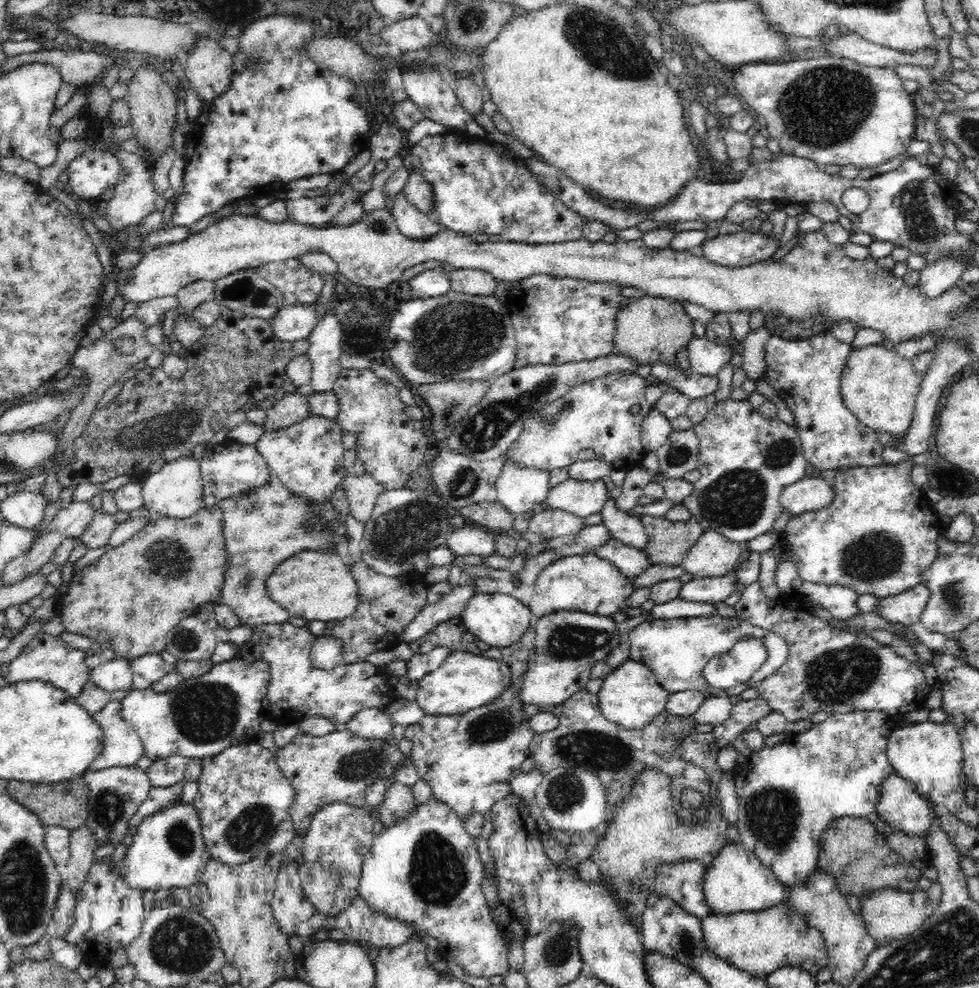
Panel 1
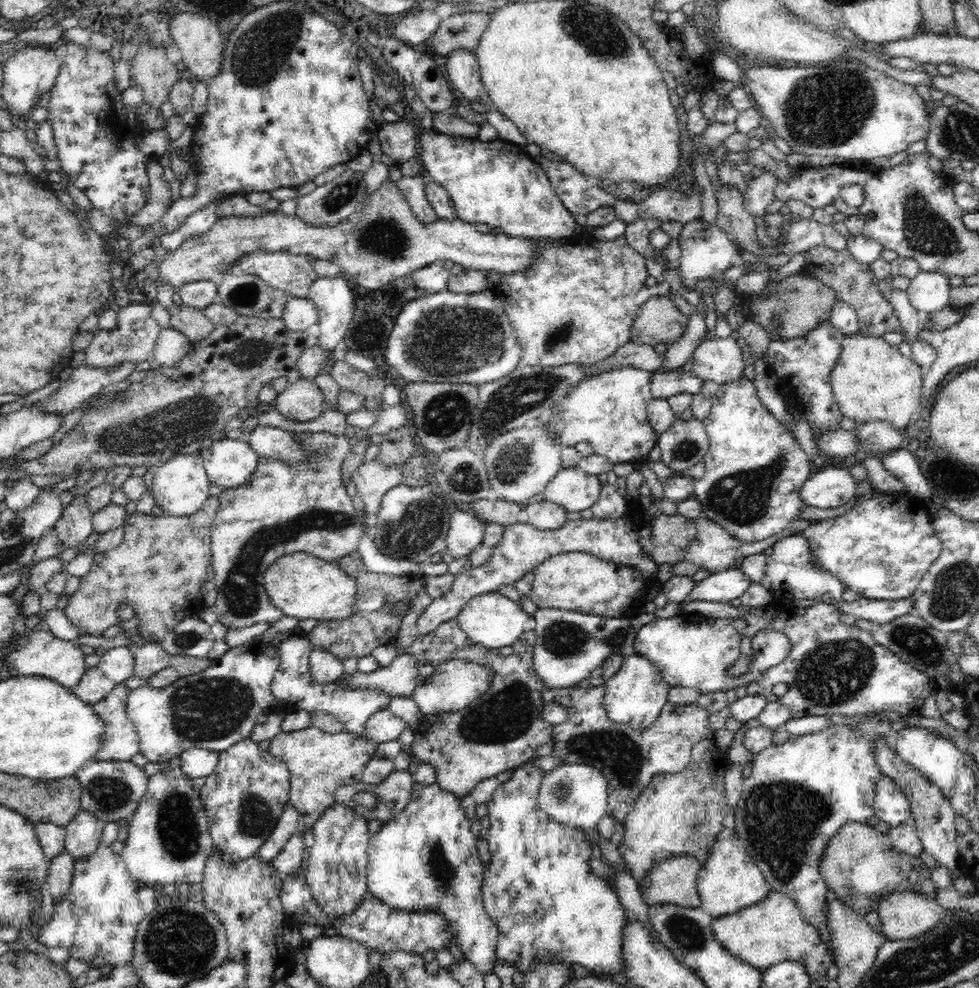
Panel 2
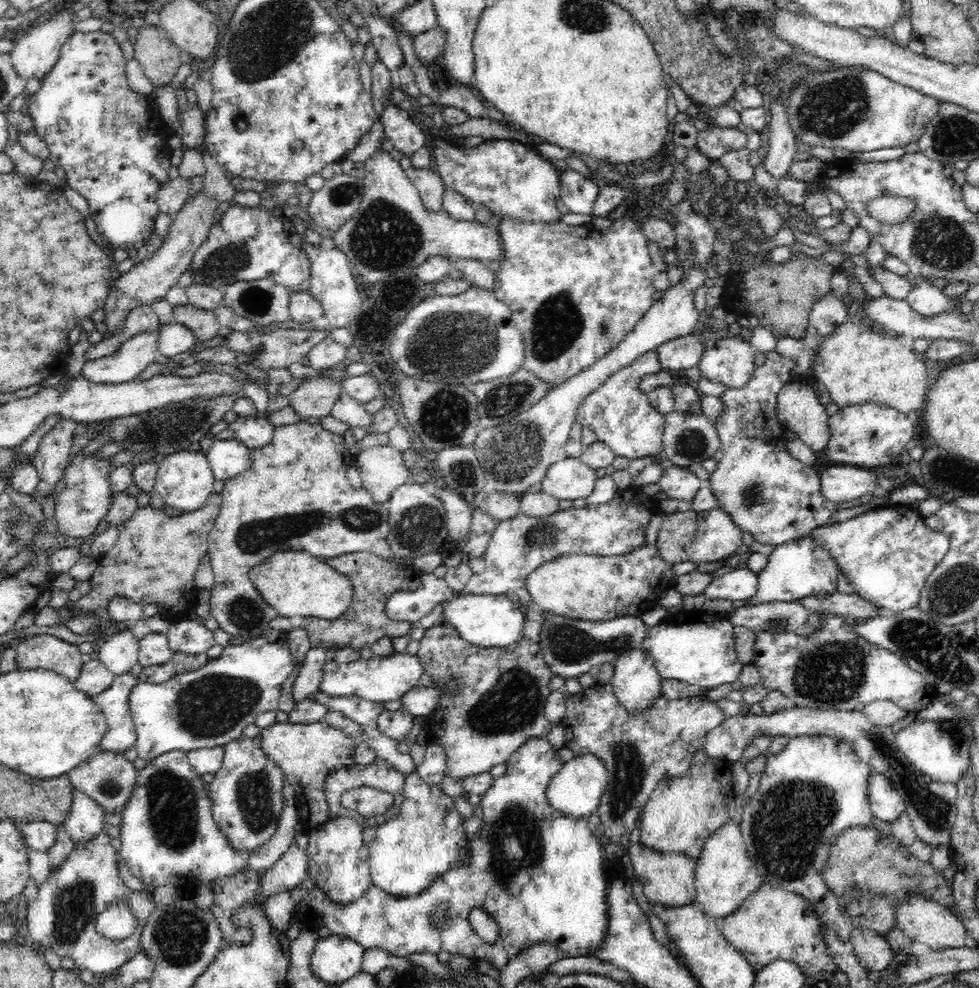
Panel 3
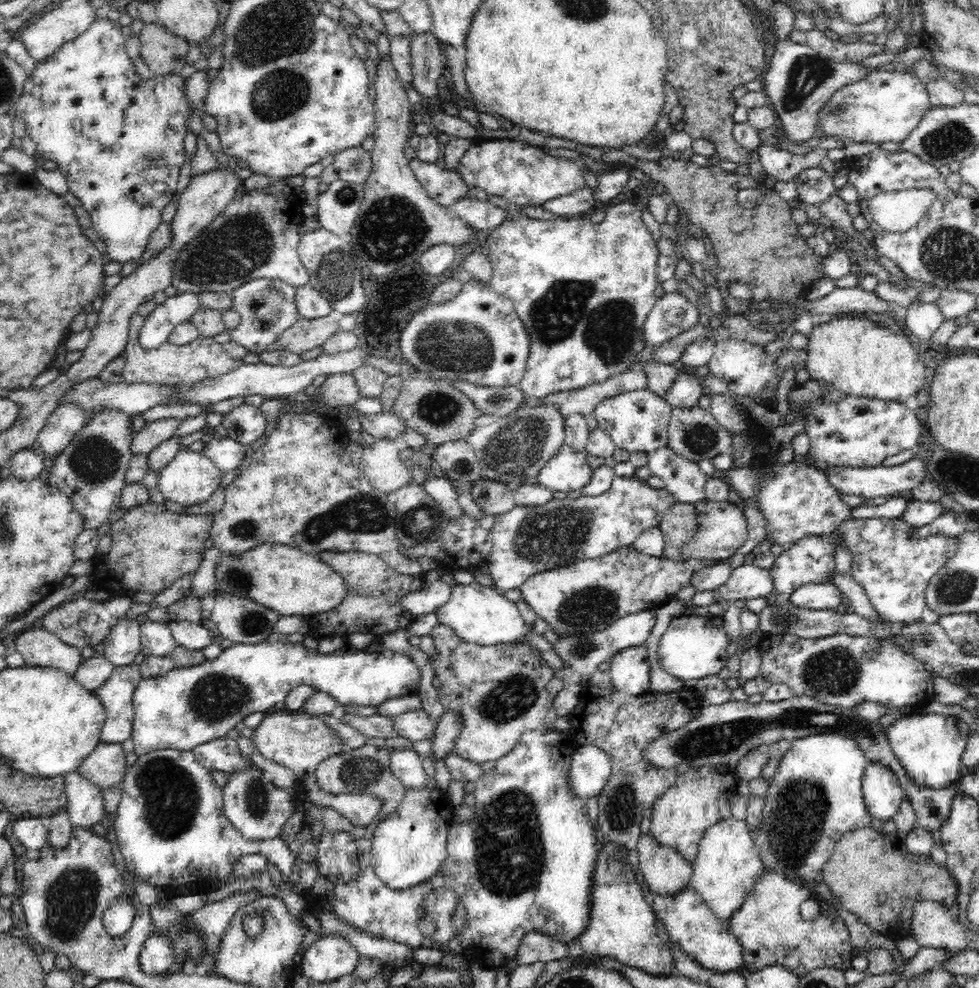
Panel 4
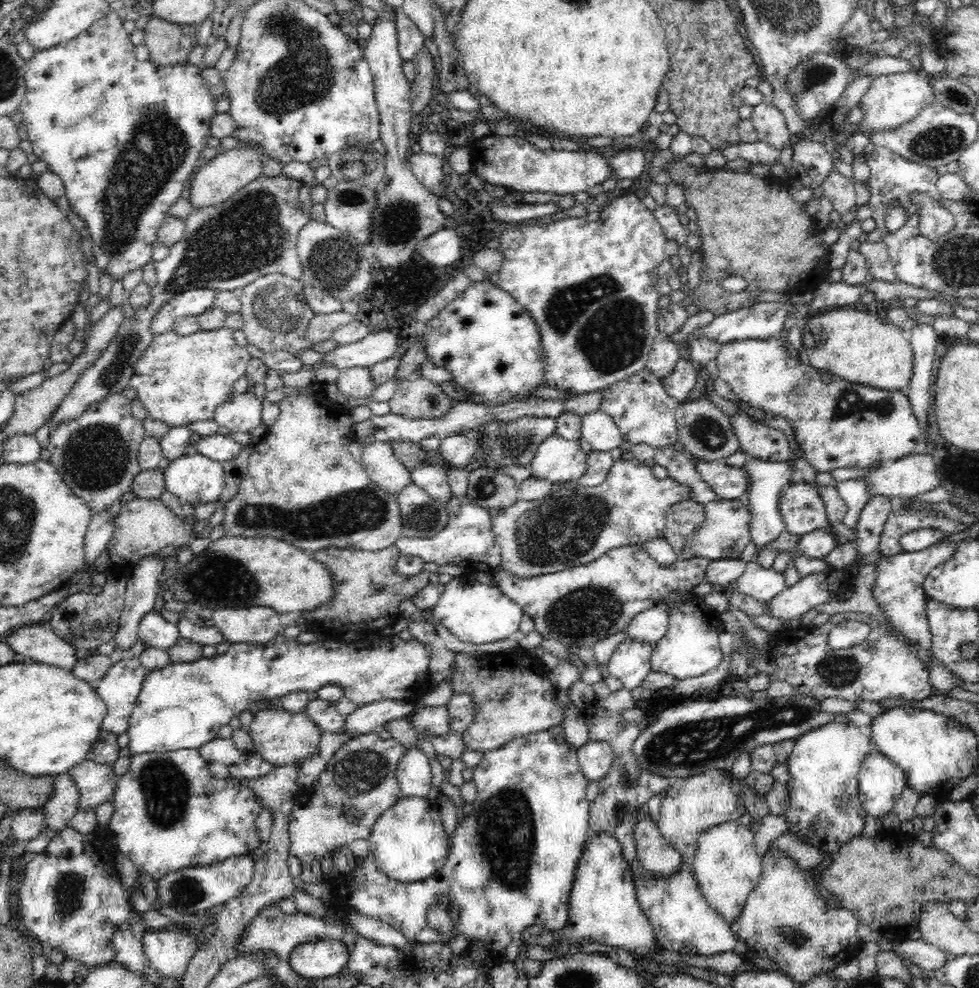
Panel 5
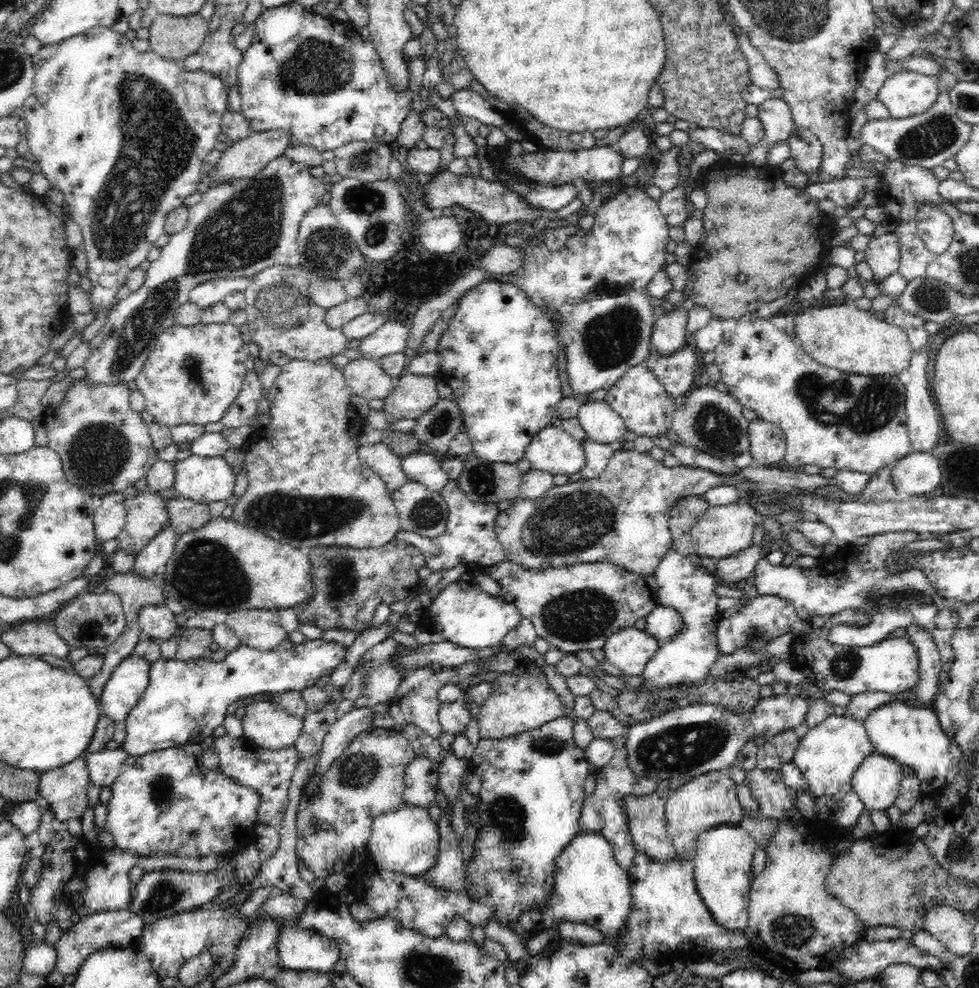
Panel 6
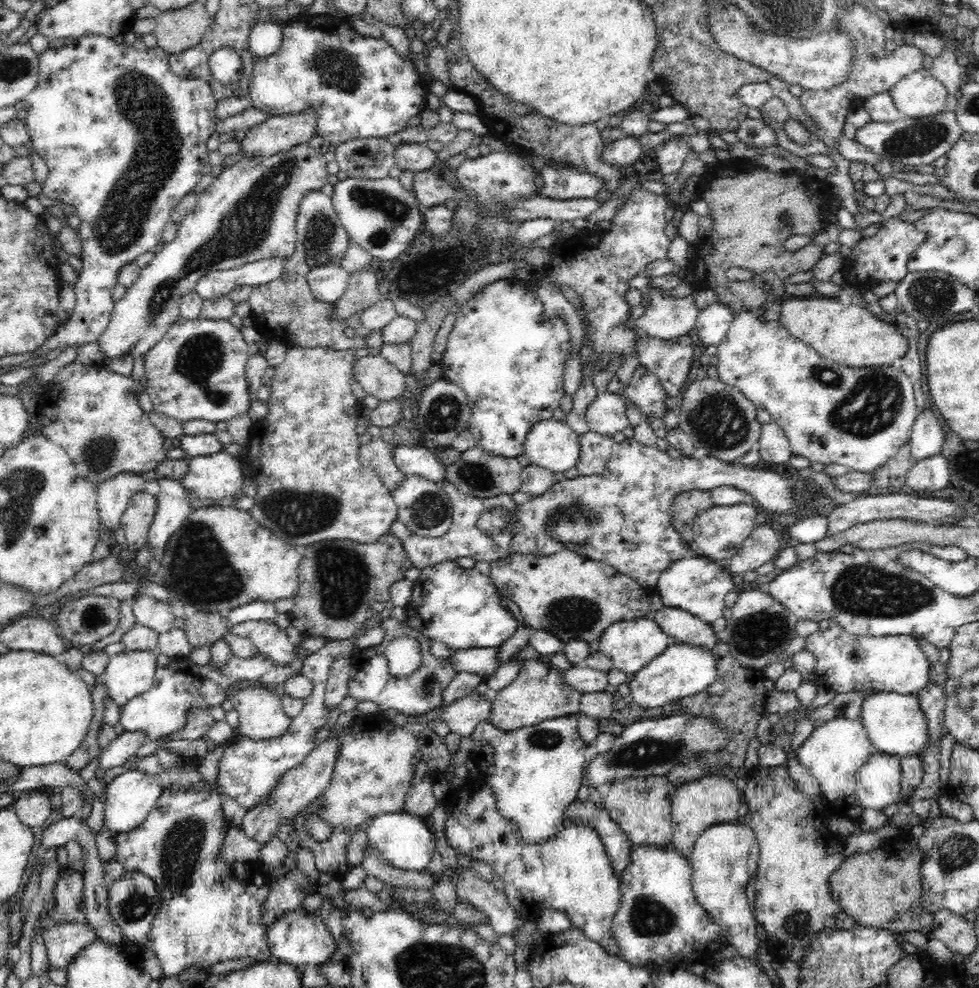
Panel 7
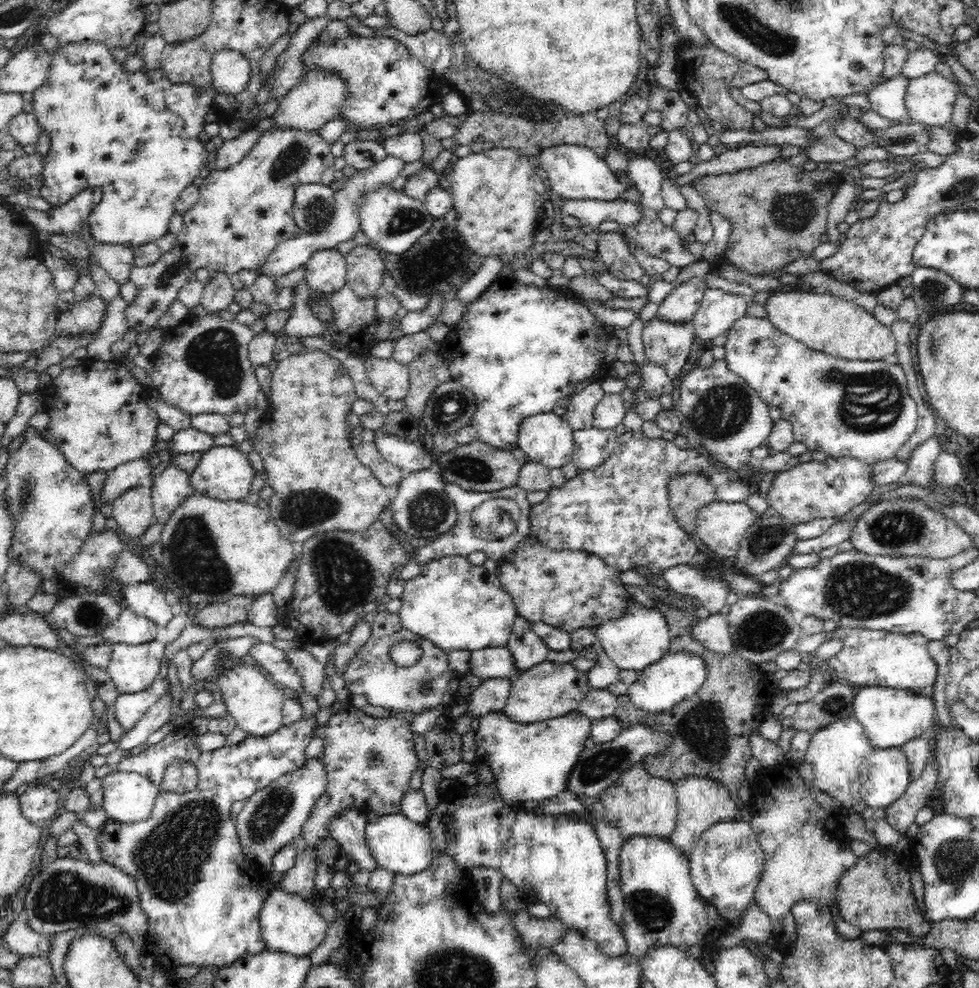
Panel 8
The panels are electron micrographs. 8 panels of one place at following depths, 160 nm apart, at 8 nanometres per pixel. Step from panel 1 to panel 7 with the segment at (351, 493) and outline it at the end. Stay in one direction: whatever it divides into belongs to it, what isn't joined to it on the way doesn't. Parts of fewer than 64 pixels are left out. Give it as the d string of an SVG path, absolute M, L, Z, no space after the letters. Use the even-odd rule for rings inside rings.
M373 438L359 448L360 462L378 474L391 492L407 477L394 462L393 449L381 438Z

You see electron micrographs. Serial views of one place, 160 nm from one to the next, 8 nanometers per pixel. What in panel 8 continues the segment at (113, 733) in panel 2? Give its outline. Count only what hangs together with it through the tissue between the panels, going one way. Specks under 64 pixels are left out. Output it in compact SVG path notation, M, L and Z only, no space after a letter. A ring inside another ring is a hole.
M152 639L146 644L115 643L106 670L117 692L136 694L148 689L160 674L165 645Z

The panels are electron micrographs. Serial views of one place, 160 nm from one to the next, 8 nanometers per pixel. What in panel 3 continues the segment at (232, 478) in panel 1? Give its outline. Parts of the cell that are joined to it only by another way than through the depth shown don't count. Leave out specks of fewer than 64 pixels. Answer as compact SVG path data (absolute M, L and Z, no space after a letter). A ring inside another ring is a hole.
M236 439L215 440L206 456L215 480L227 481L250 468L252 449Z

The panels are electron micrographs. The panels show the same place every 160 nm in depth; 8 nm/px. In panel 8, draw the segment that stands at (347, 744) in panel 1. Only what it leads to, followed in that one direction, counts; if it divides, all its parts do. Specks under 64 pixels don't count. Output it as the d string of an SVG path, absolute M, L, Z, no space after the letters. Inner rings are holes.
M247 659L238 661L230 670L224 670L217 683L222 694L221 701L226 705L227 712L248 735L268 736L283 725L283 704L286 696L282 688L276 686L260 668Z

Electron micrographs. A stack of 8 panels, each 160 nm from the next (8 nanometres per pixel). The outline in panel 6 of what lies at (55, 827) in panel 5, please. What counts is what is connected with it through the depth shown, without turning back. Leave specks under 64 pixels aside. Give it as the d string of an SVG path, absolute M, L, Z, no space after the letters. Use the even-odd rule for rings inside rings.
M89 745L84 754L75 761L41 773L40 798L48 802L55 818L64 824L72 818L80 818L88 807L87 784L90 775L86 758L90 754Z

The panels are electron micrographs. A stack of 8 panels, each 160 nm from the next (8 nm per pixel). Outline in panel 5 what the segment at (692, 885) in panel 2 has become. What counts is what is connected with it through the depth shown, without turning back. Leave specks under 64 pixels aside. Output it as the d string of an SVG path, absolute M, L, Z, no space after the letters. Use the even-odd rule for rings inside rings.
M642 805L635 824L637 859L656 880L672 877L684 864L681 854L665 841L656 821L650 819L647 805Z

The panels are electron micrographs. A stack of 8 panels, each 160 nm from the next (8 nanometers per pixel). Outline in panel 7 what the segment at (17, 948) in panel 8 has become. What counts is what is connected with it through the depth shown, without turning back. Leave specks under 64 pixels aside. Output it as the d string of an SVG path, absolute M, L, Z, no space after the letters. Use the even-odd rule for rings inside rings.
M87 922L60 923L45 931L43 941L47 959L52 966L65 969L75 956L98 940L95 928Z

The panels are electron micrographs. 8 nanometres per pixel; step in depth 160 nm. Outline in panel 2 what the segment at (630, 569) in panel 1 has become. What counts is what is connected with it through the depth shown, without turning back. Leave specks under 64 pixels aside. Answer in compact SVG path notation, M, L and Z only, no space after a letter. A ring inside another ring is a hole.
M640 499L627 501L626 512L615 519L577 519L567 520L558 530L542 530L530 523L514 523L508 525L502 533L499 543L492 547L490 559L479 567L460 572L455 576L452 588L442 596L435 598L430 606L418 618L417 629L419 635L431 634L448 620L457 619L467 602L479 594L496 592L504 584L513 584L522 578L526 572L533 570L548 558L567 552L582 552L597 556L605 561L614 561L645 573L648 582L656 581L655 576L658 564L643 552L639 541L640 528L643 526L648 513L640 503Z

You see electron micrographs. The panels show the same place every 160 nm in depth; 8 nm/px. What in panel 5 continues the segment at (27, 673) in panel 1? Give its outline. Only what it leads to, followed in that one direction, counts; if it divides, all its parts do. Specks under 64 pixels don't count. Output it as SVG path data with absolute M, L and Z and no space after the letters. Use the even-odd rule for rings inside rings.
M46 622L21 627L3 640L29 662L72 671L79 660L75 647L59 638Z

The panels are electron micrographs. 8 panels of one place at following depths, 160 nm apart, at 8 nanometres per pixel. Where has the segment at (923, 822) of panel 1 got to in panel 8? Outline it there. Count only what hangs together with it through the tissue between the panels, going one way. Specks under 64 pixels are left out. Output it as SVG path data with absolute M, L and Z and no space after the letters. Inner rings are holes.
M901 748L875 749L860 765L860 792L870 808L890 806L912 781L908 759Z

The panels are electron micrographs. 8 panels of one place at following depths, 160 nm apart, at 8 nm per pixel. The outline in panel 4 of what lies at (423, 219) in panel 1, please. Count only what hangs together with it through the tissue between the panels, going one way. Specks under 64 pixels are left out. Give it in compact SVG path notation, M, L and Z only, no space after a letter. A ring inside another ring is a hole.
M412 159L409 166L424 191L439 206L452 208L460 198L467 196L469 188L457 172L419 159Z

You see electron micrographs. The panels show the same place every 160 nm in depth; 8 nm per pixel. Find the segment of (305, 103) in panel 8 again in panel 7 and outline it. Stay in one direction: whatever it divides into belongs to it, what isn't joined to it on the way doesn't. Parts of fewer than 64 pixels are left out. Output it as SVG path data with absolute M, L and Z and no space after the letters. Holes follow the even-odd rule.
M312 109L287 116L268 117L268 120L248 130L240 152L251 159L252 156L274 156L294 146L309 143L316 136L316 118Z

